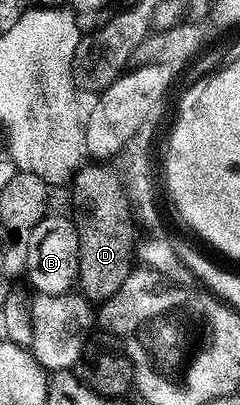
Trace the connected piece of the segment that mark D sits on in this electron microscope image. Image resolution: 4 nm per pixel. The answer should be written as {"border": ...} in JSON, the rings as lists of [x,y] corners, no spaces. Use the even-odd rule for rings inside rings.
{"border":[[[99,161],[90,165],[80,167],[70,180],[70,214],[73,216],[79,238],[78,288],[85,299],[102,303],[117,293],[119,287],[124,284],[125,277],[131,275],[131,258],[135,259],[137,255],[137,223],[133,218],[132,205],[126,199],[121,181],[112,168]]]}

